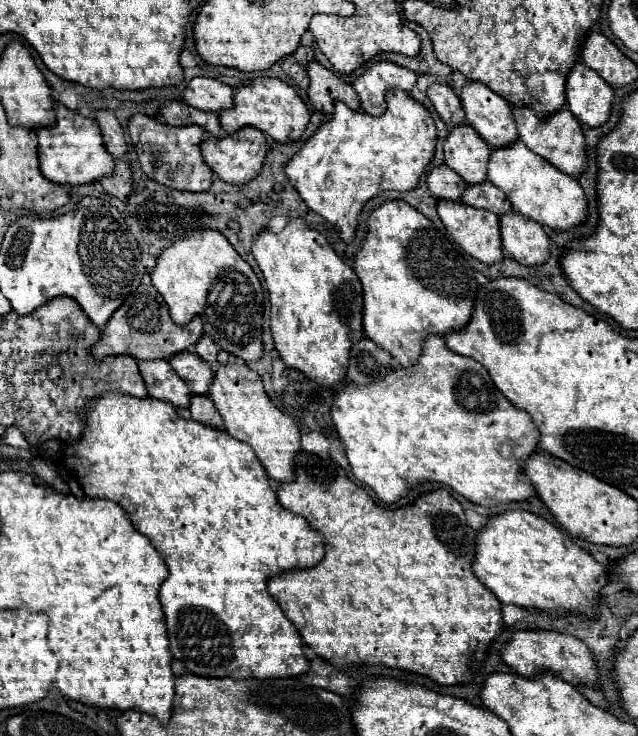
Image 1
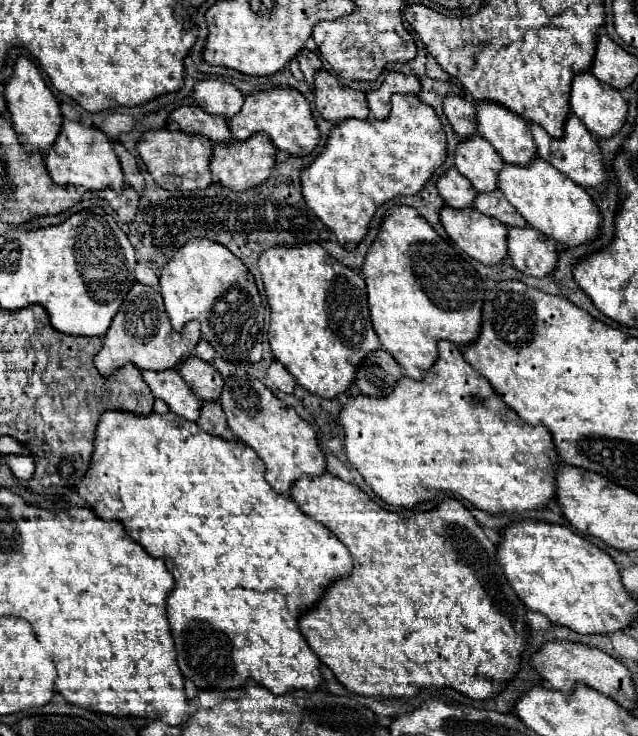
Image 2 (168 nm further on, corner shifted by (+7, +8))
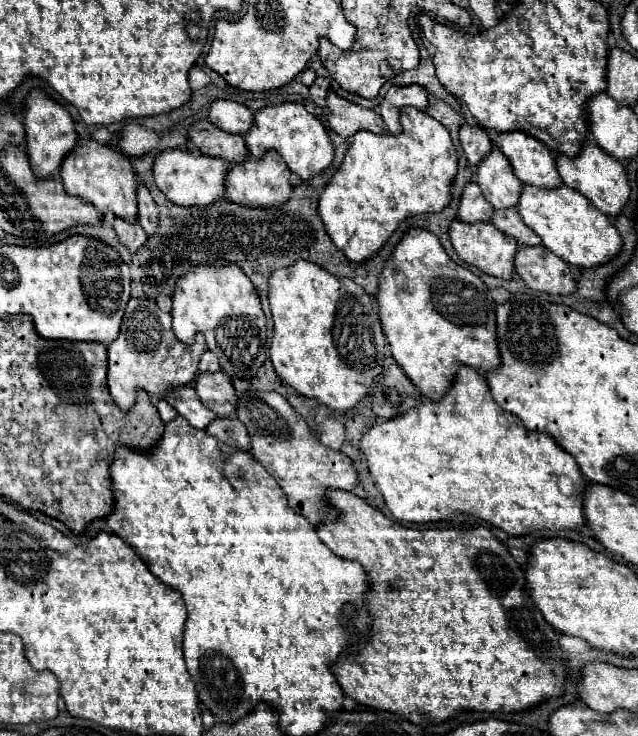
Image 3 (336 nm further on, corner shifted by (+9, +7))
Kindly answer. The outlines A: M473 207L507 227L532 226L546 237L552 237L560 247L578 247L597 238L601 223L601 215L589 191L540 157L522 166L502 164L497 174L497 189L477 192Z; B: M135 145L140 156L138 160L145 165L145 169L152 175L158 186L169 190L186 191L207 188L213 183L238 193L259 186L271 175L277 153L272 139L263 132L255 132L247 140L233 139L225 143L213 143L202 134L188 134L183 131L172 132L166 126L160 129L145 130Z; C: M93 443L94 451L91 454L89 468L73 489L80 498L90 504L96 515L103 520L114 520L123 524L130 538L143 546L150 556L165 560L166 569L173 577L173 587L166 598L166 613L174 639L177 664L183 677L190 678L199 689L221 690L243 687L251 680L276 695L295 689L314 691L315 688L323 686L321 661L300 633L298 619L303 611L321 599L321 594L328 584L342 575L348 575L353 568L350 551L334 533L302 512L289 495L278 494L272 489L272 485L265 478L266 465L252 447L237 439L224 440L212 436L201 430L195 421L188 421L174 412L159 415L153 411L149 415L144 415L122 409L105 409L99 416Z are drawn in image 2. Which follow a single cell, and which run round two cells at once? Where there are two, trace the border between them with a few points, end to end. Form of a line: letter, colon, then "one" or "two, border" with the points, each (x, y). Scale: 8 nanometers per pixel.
A: two, border (497, 189), (512, 206), (527, 224)
B: two, border (215, 143), (210, 149), (208, 162), (213, 182)
C: one

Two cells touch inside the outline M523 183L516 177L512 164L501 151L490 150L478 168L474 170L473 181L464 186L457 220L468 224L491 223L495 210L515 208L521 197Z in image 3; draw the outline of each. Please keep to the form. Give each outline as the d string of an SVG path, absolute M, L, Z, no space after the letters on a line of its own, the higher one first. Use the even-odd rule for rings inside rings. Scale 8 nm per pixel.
M490 150L488 157L474 170L473 182L482 188L486 201L494 210L517 207L523 183L516 177L512 164L500 150Z
M468 182L464 186L457 220L468 224L491 223L494 211L492 205L486 201L482 188L476 182Z

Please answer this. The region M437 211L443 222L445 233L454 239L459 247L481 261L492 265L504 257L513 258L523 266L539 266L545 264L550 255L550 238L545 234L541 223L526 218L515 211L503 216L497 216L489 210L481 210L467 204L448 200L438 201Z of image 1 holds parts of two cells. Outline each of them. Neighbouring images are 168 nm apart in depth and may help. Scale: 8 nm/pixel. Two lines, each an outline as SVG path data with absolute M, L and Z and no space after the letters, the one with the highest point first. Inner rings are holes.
M448 200L438 201L437 211L443 226L445 226L445 233L452 237L454 242L467 254L487 265L500 262L501 259L506 257L501 239L500 216L497 216L494 212L489 212L489 210L467 206L460 201L452 202Z
M515 211L500 217L500 231L506 257L523 266L545 264L550 255L550 238L541 223Z

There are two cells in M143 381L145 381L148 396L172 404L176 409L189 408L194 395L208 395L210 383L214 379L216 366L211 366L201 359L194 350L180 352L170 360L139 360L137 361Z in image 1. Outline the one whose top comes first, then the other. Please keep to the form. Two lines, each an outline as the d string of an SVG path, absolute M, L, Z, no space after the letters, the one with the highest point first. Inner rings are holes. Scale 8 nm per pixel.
M194 350L180 352L168 360L173 371L187 384L194 395L208 395L216 366L201 359Z
M167 360L137 361L148 396L172 404L176 409L189 408L193 393L187 384L173 371Z

